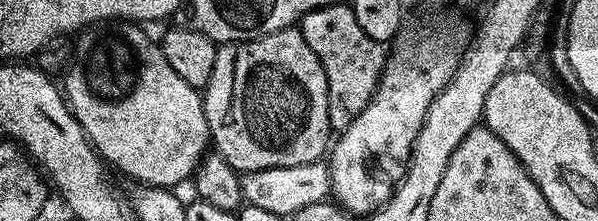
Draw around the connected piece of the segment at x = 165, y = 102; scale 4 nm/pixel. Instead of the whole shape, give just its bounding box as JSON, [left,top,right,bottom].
[61,21,211,189]

